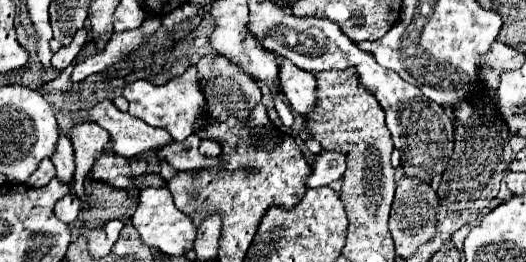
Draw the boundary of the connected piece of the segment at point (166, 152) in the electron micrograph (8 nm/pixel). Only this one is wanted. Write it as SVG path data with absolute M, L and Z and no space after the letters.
M189 135L185 141L179 141L179 143L171 141L169 145L157 149L155 153L157 153L159 161L169 163L177 171L195 171L195 169L215 167L219 161L217 157L205 159L199 153L199 137L197 135Z

